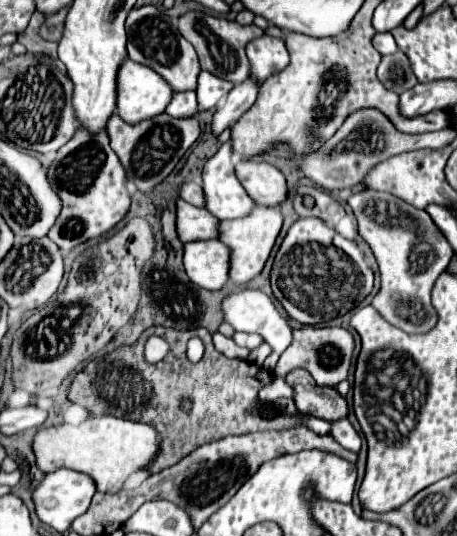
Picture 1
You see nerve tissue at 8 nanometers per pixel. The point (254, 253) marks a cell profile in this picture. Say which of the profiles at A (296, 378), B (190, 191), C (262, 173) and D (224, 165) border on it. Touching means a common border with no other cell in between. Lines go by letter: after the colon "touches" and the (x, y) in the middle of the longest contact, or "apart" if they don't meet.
A: apart
B: apart
C: touches (267, 207)
D: touches (240, 217)

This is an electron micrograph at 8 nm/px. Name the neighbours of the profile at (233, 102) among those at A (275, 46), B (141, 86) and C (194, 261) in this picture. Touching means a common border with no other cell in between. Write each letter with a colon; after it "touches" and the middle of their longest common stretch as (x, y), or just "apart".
A: touches (254, 80)
B: apart
C: apart

